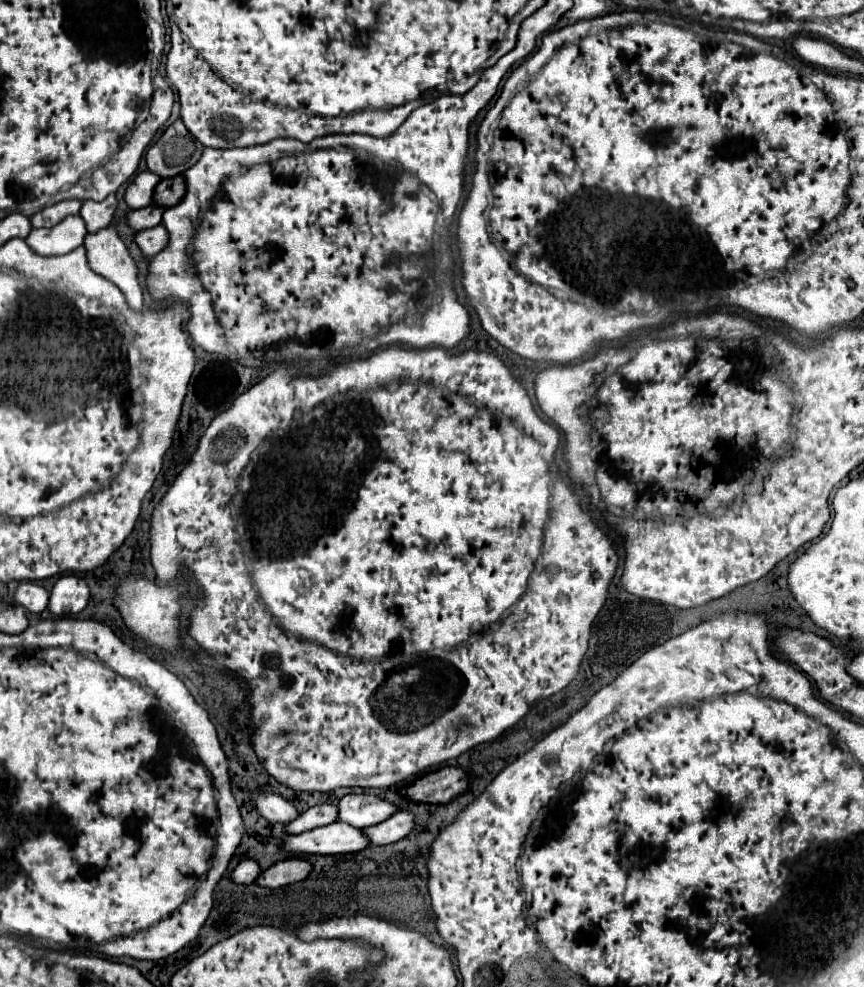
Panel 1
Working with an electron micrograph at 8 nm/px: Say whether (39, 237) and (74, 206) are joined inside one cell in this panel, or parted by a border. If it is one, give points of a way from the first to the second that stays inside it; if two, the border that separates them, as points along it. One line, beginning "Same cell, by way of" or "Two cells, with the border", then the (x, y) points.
Two cells, with the border (33, 228), (51, 228), (55, 225), (58, 225), (60, 222), (63, 222), (67, 217), (70, 217), (71, 215), (79, 215)

